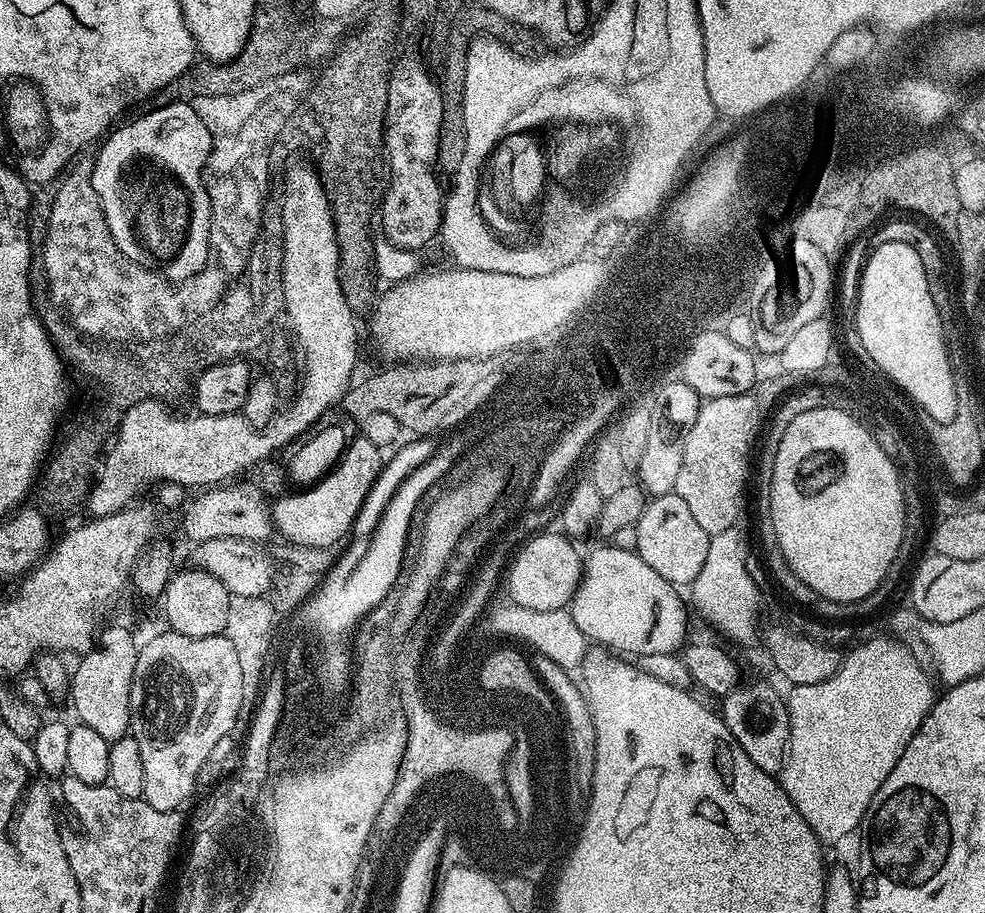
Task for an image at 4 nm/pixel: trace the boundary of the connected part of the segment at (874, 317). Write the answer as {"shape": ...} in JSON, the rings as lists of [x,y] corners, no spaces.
{"shape":[[[880,242],[877,248],[863,261],[868,268],[867,274],[859,274],[864,283],[864,300],[857,306],[860,308],[860,325],[856,328],[860,336],[864,336],[864,344],[868,344],[868,354],[876,356],[876,361],[884,364],[888,372],[892,372],[895,380],[900,380],[903,388],[908,388],[911,396],[916,396],[924,409],[932,412],[937,424],[947,424],[954,418],[956,400],[952,397],[952,380],[948,380],[948,364],[944,364],[944,348],[940,348],[940,324],[936,324],[936,312],[932,312],[932,300],[928,300],[928,288],[924,288],[924,272],[920,268],[920,260],[916,260],[916,252],[904,242]]]}

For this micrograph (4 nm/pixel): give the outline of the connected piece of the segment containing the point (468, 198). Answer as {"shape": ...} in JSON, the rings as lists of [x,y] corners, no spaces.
{"shape":[[[456,184],[452,189],[447,189],[445,198],[444,198],[444,217],[442,218],[442,222],[440,223],[440,230],[438,233],[439,243],[444,243],[444,248],[446,251],[452,255],[451,263],[455,265],[457,268],[469,268],[470,270],[490,270],[490,274],[524,274],[524,246],[514,246],[511,248],[511,243],[505,242],[501,237],[497,236],[495,232],[492,231],[491,228],[488,227],[488,224],[482,218],[482,214],[480,213],[480,197],[481,193],[477,192],[464,192],[464,188],[460,184]]]}

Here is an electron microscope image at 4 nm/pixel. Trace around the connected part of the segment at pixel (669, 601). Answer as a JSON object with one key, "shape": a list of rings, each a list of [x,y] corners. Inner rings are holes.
{"shape":[[[607,547],[583,561],[580,585],[570,605],[578,630],[593,645],[632,658],[679,653],[689,636],[688,612],[683,598],[676,593],[677,585],[666,582],[666,578],[646,566],[635,550]]]}

